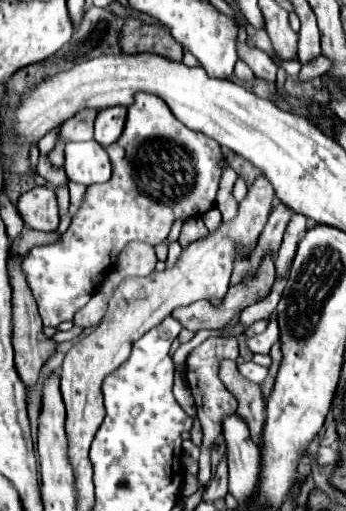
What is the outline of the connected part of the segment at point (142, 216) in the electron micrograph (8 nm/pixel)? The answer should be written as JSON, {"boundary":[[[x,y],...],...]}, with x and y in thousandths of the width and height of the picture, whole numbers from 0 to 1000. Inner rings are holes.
{"boundary":[[[425,180],[390,184],[390,200],[373,207],[361,254],[350,270],[309,290],[309,301],[327,321],[321,352],[257,364],[199,450],[153,477],[90,485],[61,517],[78,556],[113,599],[124,638],[171,638],[188,626],[211,626],[217,611],[234,607],[275,575],[269,544],[303,528],[321,528],[344,513],[344,497],[373,474],[402,470],[431,481],[454,481],[483,466],[512,431],[540,434],[546,427],[604,415],[621,403],[639,341],[662,325],[621,274],[529,247],[460,188]]]}

